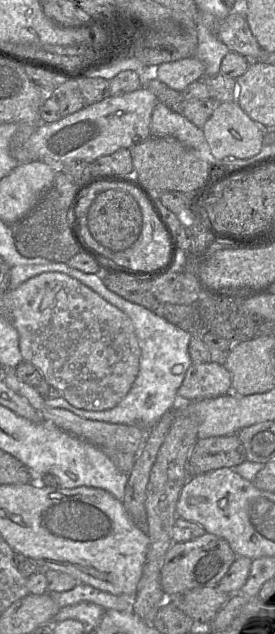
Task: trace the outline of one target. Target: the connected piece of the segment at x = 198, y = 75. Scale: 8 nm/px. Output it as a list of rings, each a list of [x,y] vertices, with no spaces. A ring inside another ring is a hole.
[[[197,56],[158,65],[157,79],[169,88],[183,92],[192,82],[203,78],[205,66]]]

